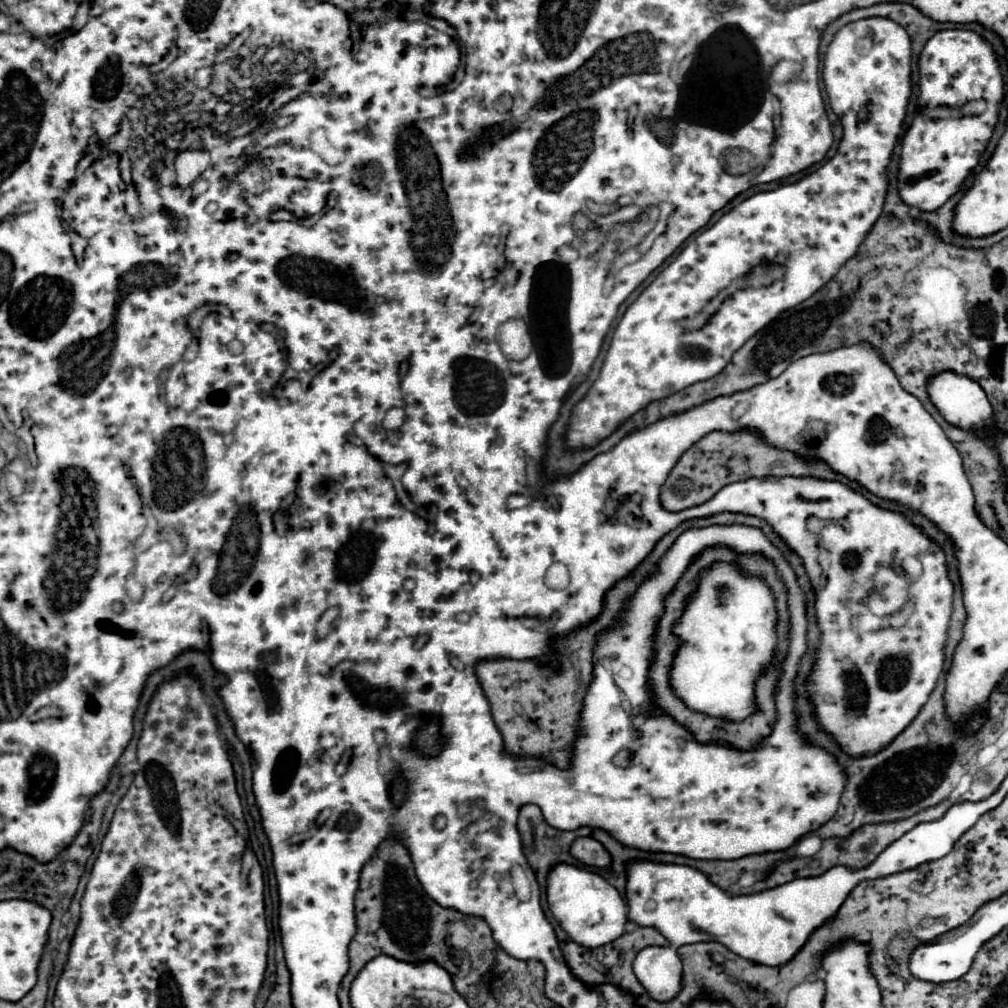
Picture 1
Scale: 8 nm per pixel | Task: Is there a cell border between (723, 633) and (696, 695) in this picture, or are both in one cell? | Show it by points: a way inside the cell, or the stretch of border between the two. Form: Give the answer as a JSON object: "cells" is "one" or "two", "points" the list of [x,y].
{"cells":"one","points":[[716,663]]}

